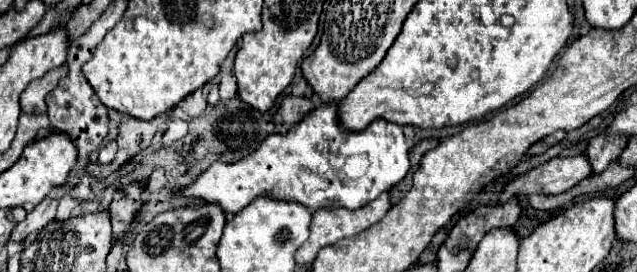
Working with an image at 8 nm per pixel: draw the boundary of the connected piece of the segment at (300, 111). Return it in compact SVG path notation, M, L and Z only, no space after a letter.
M287 95L281 103L281 107L277 109L277 113L273 115L275 123L281 121L281 123L299 123L311 109L313 109L313 101L311 99L305 99L305 97L295 97L295 95Z

